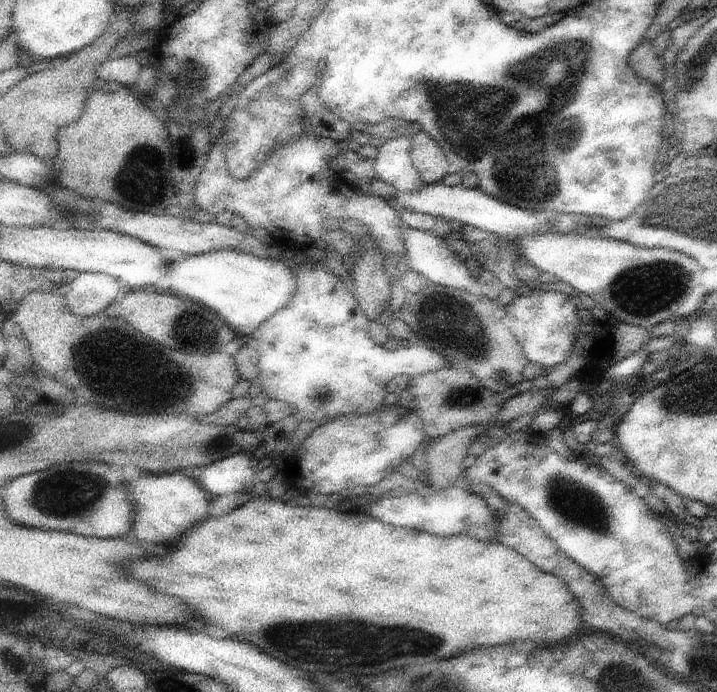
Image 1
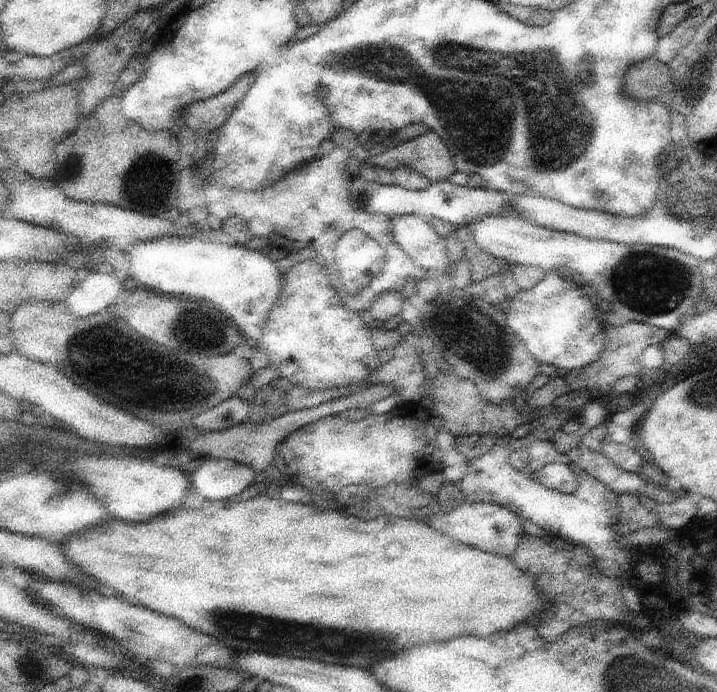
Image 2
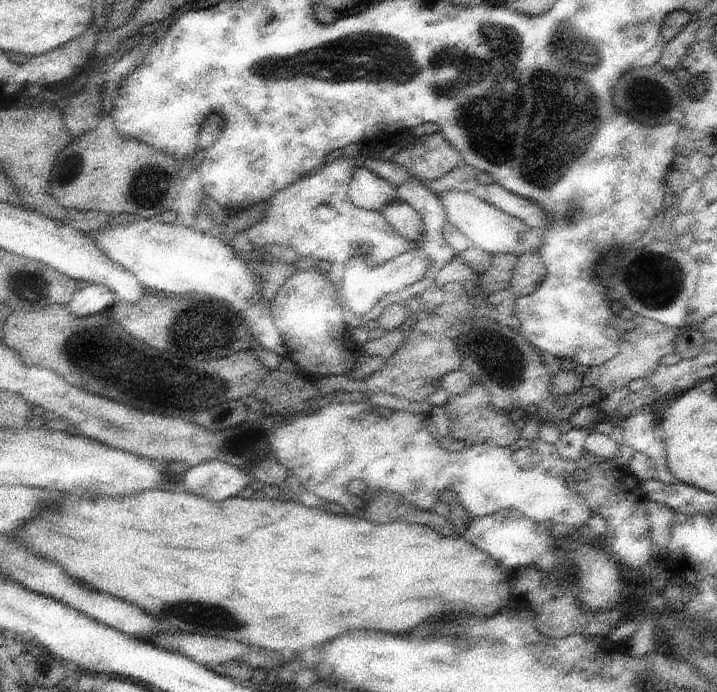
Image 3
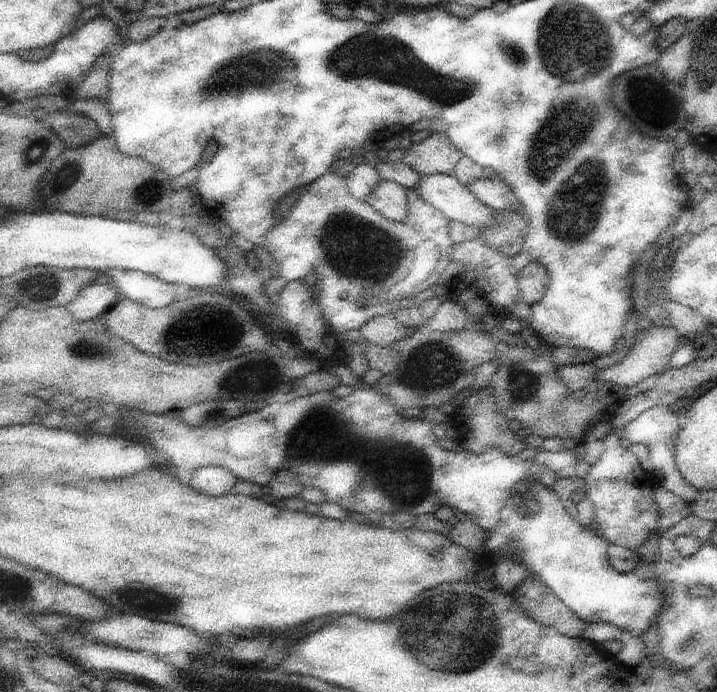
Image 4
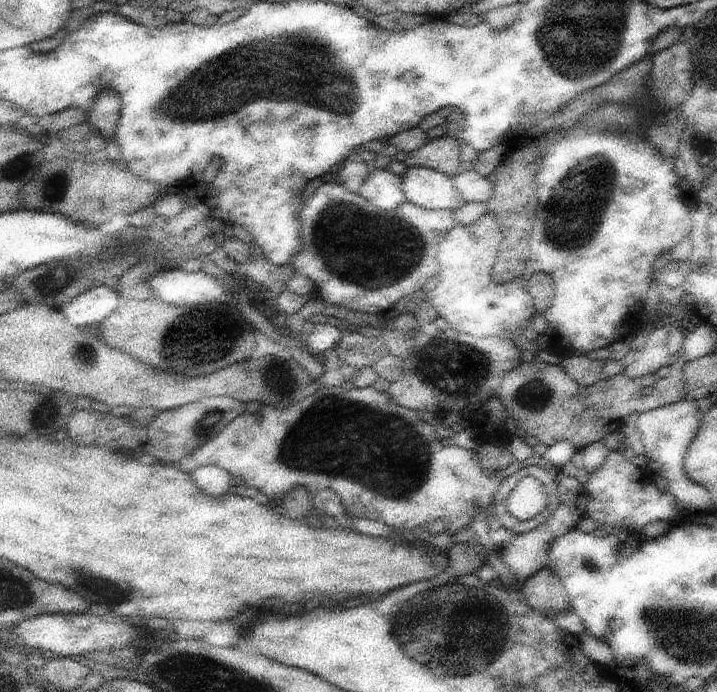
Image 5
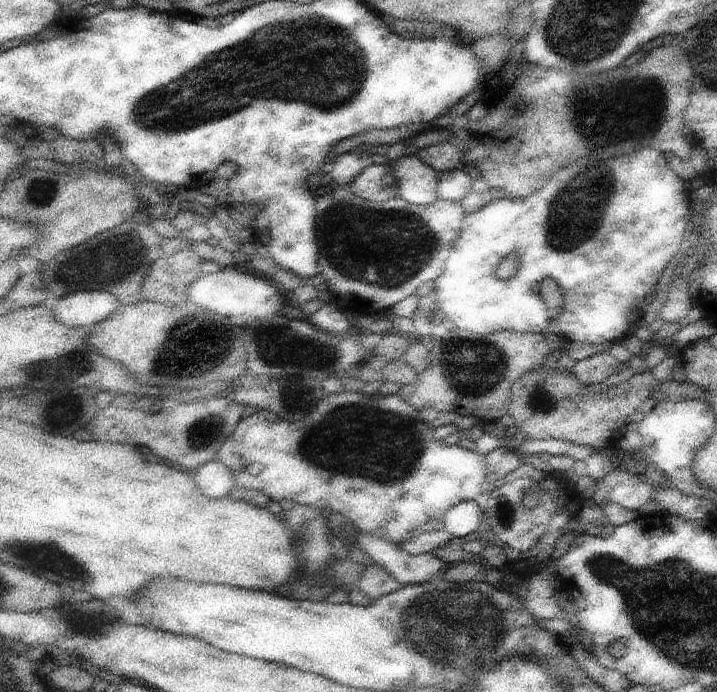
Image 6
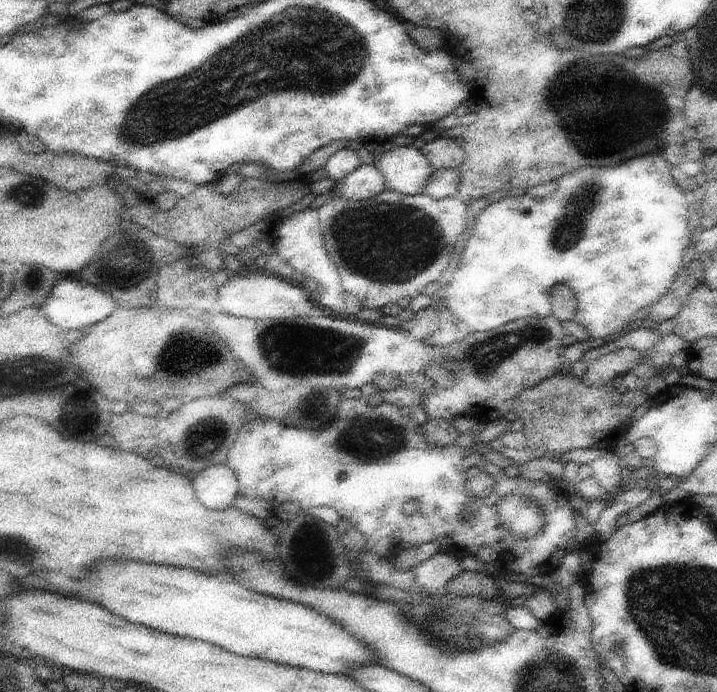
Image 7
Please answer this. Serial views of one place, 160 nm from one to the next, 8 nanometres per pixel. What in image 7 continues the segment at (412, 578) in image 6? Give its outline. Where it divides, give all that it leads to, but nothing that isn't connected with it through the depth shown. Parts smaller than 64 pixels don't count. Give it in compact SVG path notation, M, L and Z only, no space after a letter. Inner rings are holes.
M437 553L414 570L417 574L416 585L422 586L430 593L443 589L465 571L460 566L460 559L452 553Z

